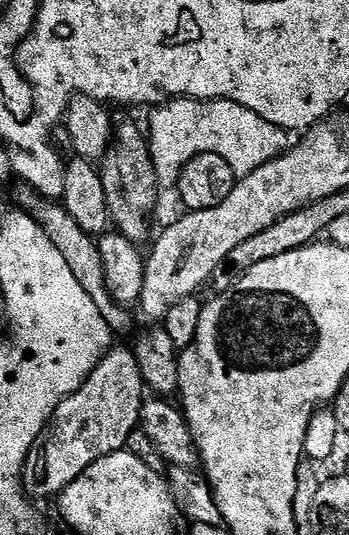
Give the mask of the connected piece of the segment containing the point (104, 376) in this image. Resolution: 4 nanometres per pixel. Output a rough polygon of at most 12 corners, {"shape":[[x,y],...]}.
{"shape":[[111,347],[22,467],[57,497],[139,427],[142,367]]}

